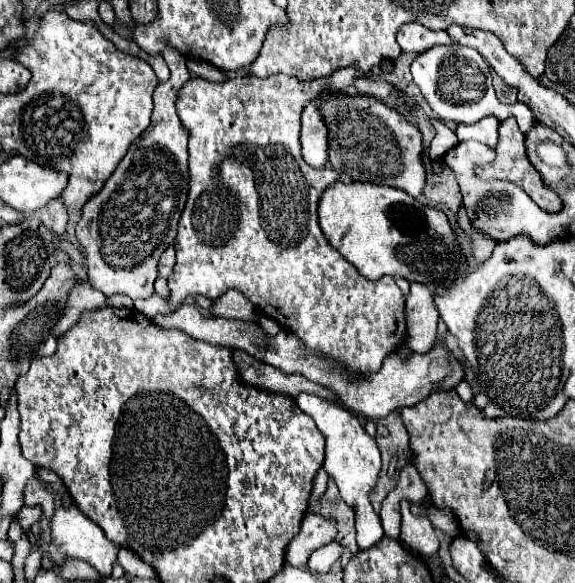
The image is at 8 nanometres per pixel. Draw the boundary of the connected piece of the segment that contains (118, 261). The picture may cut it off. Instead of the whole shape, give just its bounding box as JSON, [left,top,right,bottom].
[76,28,190,300]

